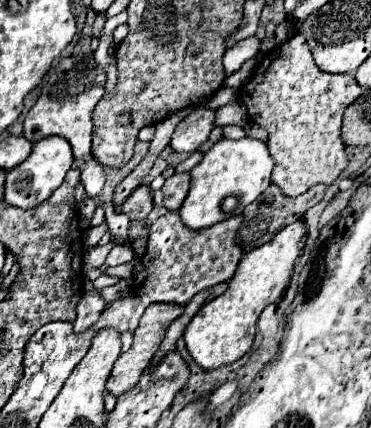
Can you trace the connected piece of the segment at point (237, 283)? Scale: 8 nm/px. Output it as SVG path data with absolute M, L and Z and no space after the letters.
M300 219L286 225L280 233L276 233L272 241L246 253L238 265L236 275L230 279L228 289L214 301L206 303L188 323L184 331L186 349L202 369L218 369L230 365L250 351L256 337L256 321L260 313L270 303L280 301L286 291L286 283L292 277L296 257L302 249L304 233L304 221Z

